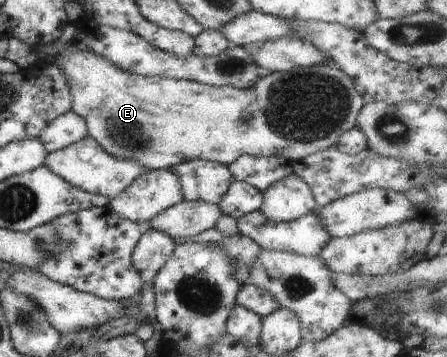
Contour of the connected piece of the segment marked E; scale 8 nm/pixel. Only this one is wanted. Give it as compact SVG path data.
M63 45L62 52L53 59L45 55L44 64L56 68L67 83L71 108L86 125L88 137L105 153L121 161L137 161L149 170L161 170L183 161L205 160L230 165L243 155L281 158L295 163L303 157L334 147L339 135L354 128L359 109L364 102L354 89L354 83L336 67L315 65L297 71L273 73L259 77L249 89L235 89L231 85L211 87L187 80L127 73L107 59L85 51L83 47Z

